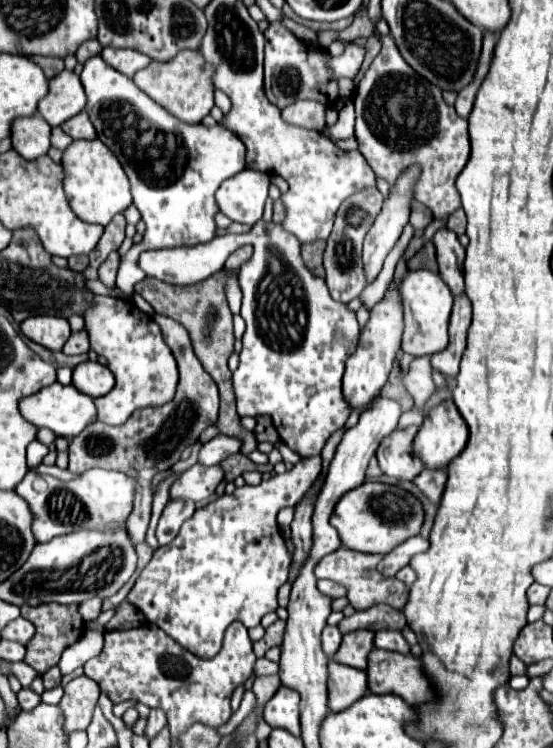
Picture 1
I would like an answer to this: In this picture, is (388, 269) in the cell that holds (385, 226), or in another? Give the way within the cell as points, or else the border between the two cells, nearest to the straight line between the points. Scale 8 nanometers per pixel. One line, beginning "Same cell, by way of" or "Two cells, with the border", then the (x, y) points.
Two cells, with the border (367, 284), (374, 284), (382, 271), (386, 258), (400, 239), (405, 226), (409, 222)

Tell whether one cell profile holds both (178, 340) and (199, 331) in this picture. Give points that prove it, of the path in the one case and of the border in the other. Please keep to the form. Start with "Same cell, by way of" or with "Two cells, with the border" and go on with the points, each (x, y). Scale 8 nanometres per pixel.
Two cells, with the border (156, 314), (171, 317), (186, 328), (196, 357), (198, 357), (202, 367), (212, 376), (216, 384)

